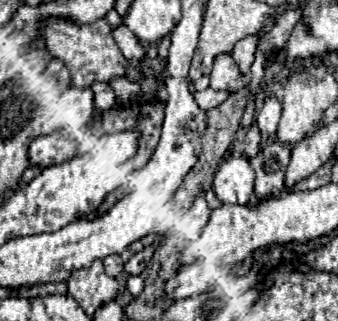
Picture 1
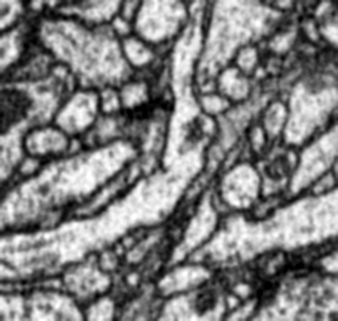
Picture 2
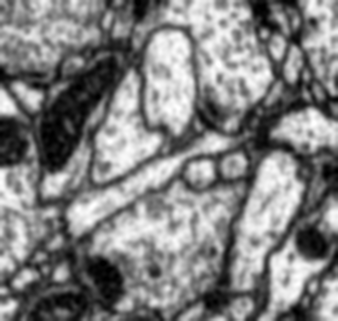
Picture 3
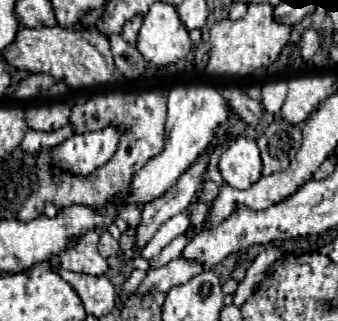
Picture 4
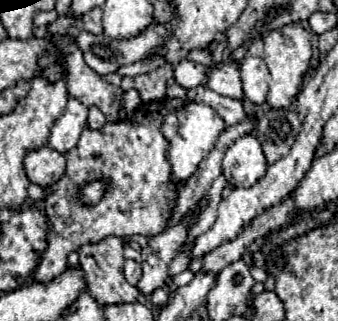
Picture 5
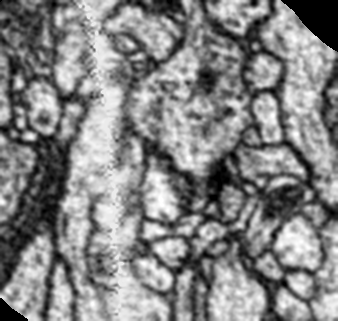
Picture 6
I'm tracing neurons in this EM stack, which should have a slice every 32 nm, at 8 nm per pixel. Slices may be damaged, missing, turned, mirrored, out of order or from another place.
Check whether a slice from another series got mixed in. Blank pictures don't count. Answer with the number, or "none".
3

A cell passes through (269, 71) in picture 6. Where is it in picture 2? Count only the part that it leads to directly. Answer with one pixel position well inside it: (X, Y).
(46, 143)

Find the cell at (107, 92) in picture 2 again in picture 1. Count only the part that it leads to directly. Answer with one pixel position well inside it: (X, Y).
(105, 99)

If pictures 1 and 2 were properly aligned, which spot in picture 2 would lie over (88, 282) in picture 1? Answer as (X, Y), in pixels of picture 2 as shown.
(83, 277)

